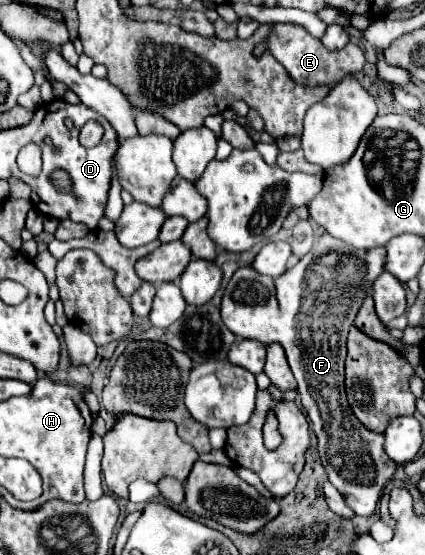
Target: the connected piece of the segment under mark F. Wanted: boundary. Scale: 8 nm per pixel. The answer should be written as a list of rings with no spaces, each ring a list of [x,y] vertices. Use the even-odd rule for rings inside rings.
[[[324,233],[318,239],[318,247],[314,251],[306,253],[298,263],[296,263],[296,283],[300,281],[300,295],[298,299],[292,299],[292,303],[282,311],[278,297],[276,297],[276,285],[270,277],[256,273],[254,267],[240,267],[232,279],[226,285],[224,297],[222,297],[222,321],[236,333],[238,337],[244,339],[256,339],[264,345],[270,343],[280,343],[286,351],[290,369],[298,381],[298,395],[300,401],[312,421],[312,429],[318,437],[318,453],[322,457],[322,465],[326,469],[328,481],[340,491],[344,497],[346,505],[362,517],[370,517],[376,511],[376,503],[380,499],[380,493],[384,485],[394,477],[396,469],[400,467],[396,461],[392,461],[384,453],[384,437],[378,433],[368,431],[352,413],[348,401],[346,401],[346,391],[344,391],[344,359],[346,359],[346,337],[350,331],[350,325],[354,323],[354,317],[358,309],[362,307],[362,301],[368,293],[368,287],[372,287],[372,281],[384,271],[386,263],[386,249],[356,249],[348,247],[344,241],[334,239],[332,235]],[[310,265],[316,265],[316,271],[308,271]]]

